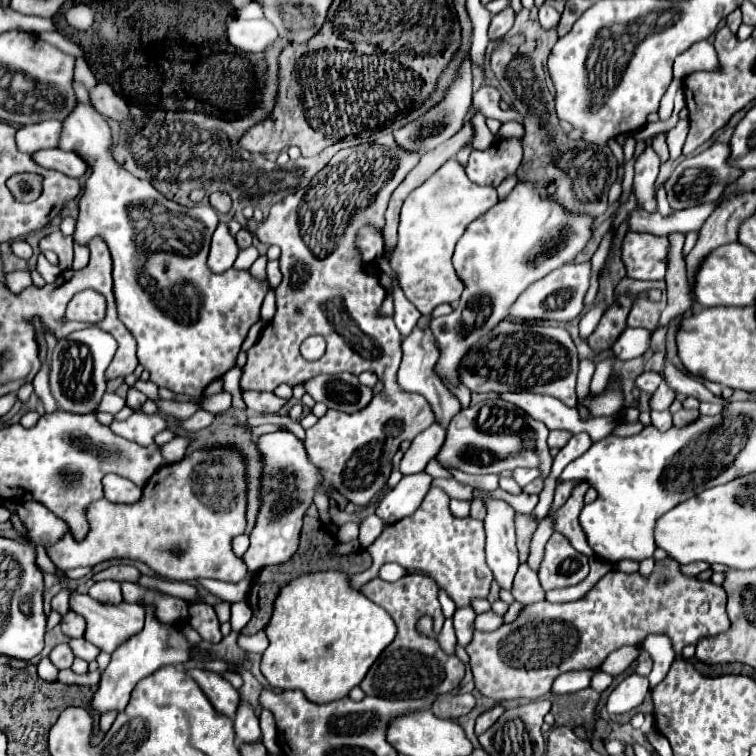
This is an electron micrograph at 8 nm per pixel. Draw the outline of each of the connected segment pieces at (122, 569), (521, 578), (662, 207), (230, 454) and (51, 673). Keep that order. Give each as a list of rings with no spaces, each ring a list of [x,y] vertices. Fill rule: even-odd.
[[[111,565],[105,571],[99,571],[93,575],[93,581],[103,581],[103,579],[113,579],[113,581],[137,581],[139,579],[139,571],[133,565]]]
[[[527,563],[519,565],[519,569],[515,573],[515,579],[513,579],[511,595],[521,605],[539,603],[539,601],[545,599],[545,591],[543,591],[543,587],[537,579],[537,573]]]
[[[661,183],[659,189],[657,189],[657,211],[659,211],[661,215],[665,215],[665,217],[671,217],[671,215],[673,215],[673,209],[671,209],[669,203],[667,203],[667,195],[665,195],[665,189],[663,189],[663,183]]]
[[[215,447],[215,449],[199,449],[185,455],[181,461],[173,465],[165,465],[143,487],[143,495],[135,503],[111,503],[107,499],[93,501],[85,509],[85,517],[89,523],[89,533],[85,539],[73,539],[71,531],[67,531],[55,545],[47,549],[49,559],[61,571],[73,567],[93,567],[107,559],[139,559],[147,563],[159,577],[175,579],[175,581],[197,581],[197,579],[217,579],[227,583],[239,583],[247,579],[249,569],[239,559],[233,549],[233,537],[245,533],[247,527],[247,471],[243,455],[237,449]],[[171,549],[181,549],[181,555],[173,555]]]
[[[45,657],[45,659],[41,659],[41,661],[39,661],[39,665],[37,665],[37,673],[39,673],[39,677],[41,677],[41,679],[45,679],[45,681],[55,681],[55,679],[57,679],[59,669],[51,663],[51,659],[49,659],[49,657]]]

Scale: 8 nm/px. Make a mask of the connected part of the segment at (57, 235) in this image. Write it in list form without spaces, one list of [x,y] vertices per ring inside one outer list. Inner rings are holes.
[[[55,231],[55,233],[47,235],[47,237],[43,237],[39,247],[41,247],[41,252],[53,251],[57,254],[59,258],[58,266],[61,271],[72,267],[74,253],[72,237],[63,237],[61,231]]]

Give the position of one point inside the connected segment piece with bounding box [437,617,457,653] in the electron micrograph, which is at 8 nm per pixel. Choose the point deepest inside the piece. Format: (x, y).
(447, 640)

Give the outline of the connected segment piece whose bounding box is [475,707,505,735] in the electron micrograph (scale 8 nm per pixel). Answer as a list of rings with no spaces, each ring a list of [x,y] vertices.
[[[495,707],[495,709],[491,709],[491,711],[481,713],[481,715],[477,717],[477,723],[475,723],[475,733],[477,733],[477,735],[485,733],[485,731],[503,715],[503,711],[505,711],[505,707]]]

